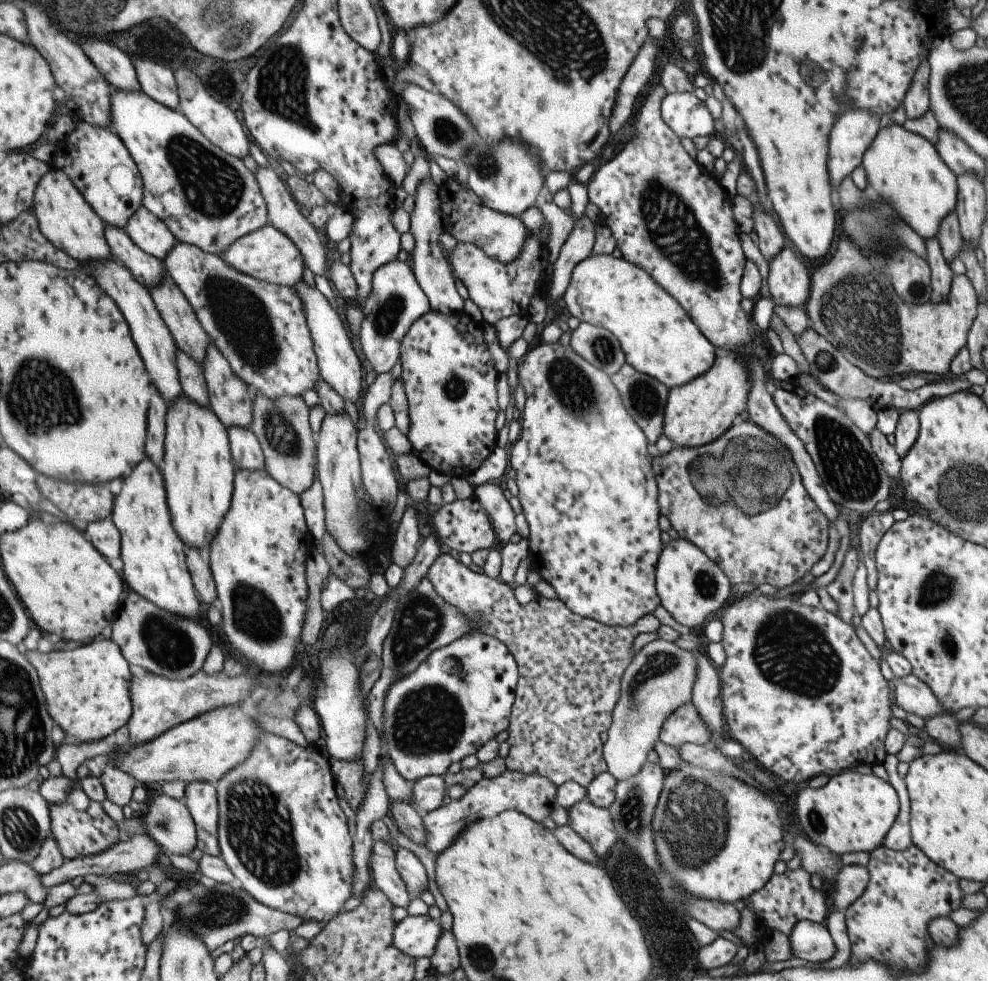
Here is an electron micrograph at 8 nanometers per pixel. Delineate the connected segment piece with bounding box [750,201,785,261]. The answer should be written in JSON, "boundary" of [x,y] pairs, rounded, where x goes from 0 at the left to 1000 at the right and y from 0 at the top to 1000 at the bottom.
{"boundary":[[[768,205],[759,206],[759,209],[761,210],[761,223],[763,226],[761,234],[764,234],[766,240],[766,253],[777,266],[786,258],[789,258],[789,255],[794,252],[795,243],[790,240],[780,220],[772,215]]]}

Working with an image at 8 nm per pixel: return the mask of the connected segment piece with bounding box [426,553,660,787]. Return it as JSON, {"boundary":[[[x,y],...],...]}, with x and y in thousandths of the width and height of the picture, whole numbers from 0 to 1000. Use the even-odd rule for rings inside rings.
{"boundary":[[[444,564],[444,567],[433,577],[431,588],[443,608],[447,610],[447,613],[451,614],[451,617],[459,617],[460,621],[464,622],[464,625],[467,625],[472,631],[482,636],[481,639],[476,639],[473,645],[489,645],[502,650],[515,662],[515,665],[521,672],[524,681],[524,692],[522,700],[520,701],[520,715],[516,724],[516,733],[514,736],[515,748],[512,756],[515,760],[515,765],[513,771],[510,773],[512,783],[516,786],[525,786],[531,789],[544,788],[546,791],[555,793],[555,796],[558,796],[563,802],[570,799],[572,796],[580,796],[587,799],[589,802],[593,802],[597,795],[600,795],[605,789],[611,788],[613,786],[613,779],[609,772],[609,757],[606,753],[606,748],[613,745],[618,738],[619,724],[628,708],[627,700],[629,688],[642,669],[638,663],[640,652],[645,649],[647,645],[663,644],[668,637],[666,632],[659,625],[655,625],[648,631],[645,631],[640,637],[632,639],[609,637],[599,630],[582,626],[566,611],[553,611],[547,607],[543,607],[541,610],[537,611],[531,618],[527,618],[519,608],[516,596],[506,593],[503,589],[500,590],[490,585],[479,583],[466,572],[460,571],[454,565],[449,564]]]}

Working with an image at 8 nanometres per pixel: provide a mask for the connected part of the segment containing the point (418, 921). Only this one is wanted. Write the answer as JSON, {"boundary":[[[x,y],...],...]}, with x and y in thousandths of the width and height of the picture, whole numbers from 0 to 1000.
{"boundary":[[[433,932],[417,935],[412,933],[397,948],[397,961],[417,978],[435,977],[439,971],[447,946]]]}

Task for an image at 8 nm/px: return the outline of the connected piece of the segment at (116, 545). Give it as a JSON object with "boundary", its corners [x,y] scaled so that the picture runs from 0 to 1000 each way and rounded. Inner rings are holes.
{"boundary":[[[113,527],[85,536],[85,545],[108,569],[123,568],[123,544]]]}

